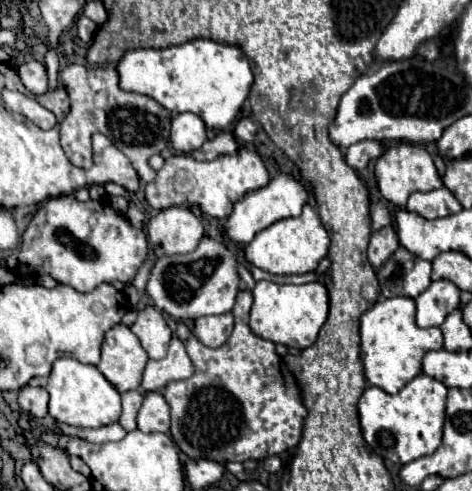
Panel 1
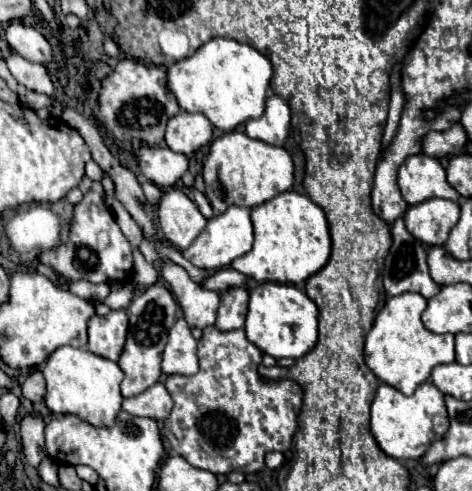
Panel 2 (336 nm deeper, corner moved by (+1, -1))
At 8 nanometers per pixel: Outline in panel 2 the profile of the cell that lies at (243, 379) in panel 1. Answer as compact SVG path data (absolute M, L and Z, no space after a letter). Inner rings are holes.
M208 326L202 340L198 340L198 358L198 374L172 374L164 382L174 400L174 408L164 422L170 448L192 466L212 474L230 474L234 470L252 474L264 468L266 452L290 450L302 404L300 386L292 380L262 380L258 374L262 354L248 342L244 330L220 332Z

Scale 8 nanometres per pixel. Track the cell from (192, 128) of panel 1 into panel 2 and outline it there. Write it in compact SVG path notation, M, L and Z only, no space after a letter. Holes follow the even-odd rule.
M180 112L168 120L164 142L170 150L188 156L208 144L212 140L212 134L212 122L204 114Z

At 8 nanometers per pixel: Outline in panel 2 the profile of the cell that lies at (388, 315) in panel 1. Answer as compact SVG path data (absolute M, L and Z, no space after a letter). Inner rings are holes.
M406 292L386 300L384 308L378 312L372 330L366 334L364 356L368 368L386 384L394 386L402 394L410 396L414 390L430 378L430 372L438 364L454 362L454 336L434 334L424 328L420 316L426 310L428 300L420 294Z

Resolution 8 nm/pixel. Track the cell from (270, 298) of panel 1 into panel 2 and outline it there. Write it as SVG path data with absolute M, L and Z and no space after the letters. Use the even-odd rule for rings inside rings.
M264 282L250 292L250 304L246 314L246 336L264 354L278 358L300 358L316 346L318 336L318 312L316 304L308 296L290 284Z

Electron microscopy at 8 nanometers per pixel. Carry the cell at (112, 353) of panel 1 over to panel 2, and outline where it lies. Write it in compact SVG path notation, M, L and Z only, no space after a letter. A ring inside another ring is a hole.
M112 310L106 316L94 314L88 320L88 350L116 362L124 348L126 332L128 332L126 310Z

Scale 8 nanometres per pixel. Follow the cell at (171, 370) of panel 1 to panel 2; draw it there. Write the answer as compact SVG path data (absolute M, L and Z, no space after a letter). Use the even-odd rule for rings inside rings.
M184 318L176 320L176 324L170 330L168 344L162 354L162 372L164 374L184 374L184 376L198 372L196 340Z

